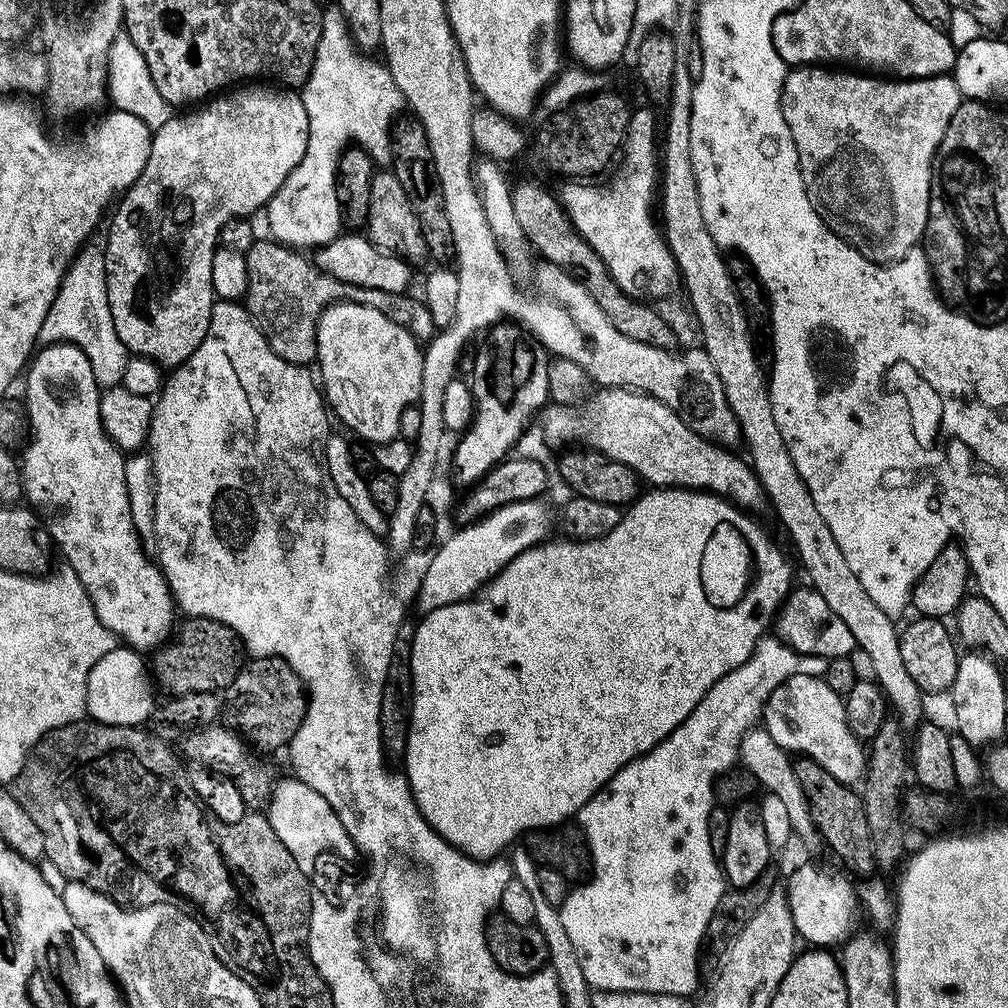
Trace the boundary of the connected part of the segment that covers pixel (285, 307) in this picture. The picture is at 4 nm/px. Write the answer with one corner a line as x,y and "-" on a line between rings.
272,238
265,239
257,239
253,247
246,253
248,261
246,307
248,315
255,320
260,333
268,339
270,350
274,350
274,354
278,354
278,358
282,358
291,364
311,365
316,360
316,327
320,321
320,315
334,302
360,304
370,306
372,309
382,310
399,325
407,327
408,331
422,342
430,340
435,335
436,327
432,315
421,299
410,298
411,295
407,293
396,295
390,294
389,291
370,290
369,287
354,286
350,282
338,282
338,278
321,271
309,257
307,260
304,257
307,255
303,251
293,250
286,244
281,244

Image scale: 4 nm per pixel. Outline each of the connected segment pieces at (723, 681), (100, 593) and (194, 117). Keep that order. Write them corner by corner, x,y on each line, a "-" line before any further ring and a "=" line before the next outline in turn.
768,634
762,636
761,640
756,643
756,653
742,666
738,666
727,672
722,678
718,678
718,682
714,682
714,686
710,686
706,698
702,698
702,702
698,702
698,706
694,706
690,718
686,718
686,722
682,722
682,726
675,728
662,743
651,748
645,756
638,756
626,766
622,766
622,770
618,770
616,777
597,796
590,798
590,802
586,802
586,806
580,808
578,821
580,820
581,826
584,827
582,835
590,849
590,864
594,869
594,875
598,877
598,920
596,920
594,930
580,930
580,946
574,946
574,949
577,951
578,962
581,963
586,982
592,990
596,992
674,994
685,998
691,997
691,992
695,990
696,983
700,980
704,935
710,926
710,918
726,891
724,869
721,867
721,861
711,849
710,830
708,829
714,807
716,783
722,776
737,767
740,758
740,740
750,729
761,723
764,707
770,694
774,694
774,690
786,683
791,676
806,674
807,676
823,677
827,668
828,661
820,656
801,656
793,648
780,643
779,639
=
74,343
50,344
41,347
39,351
31,357
30,363
26,368
26,377
28,381
24,384
23,403
26,405
26,415
28,417
28,435
26,443
23,445
24,460
19,461
20,479
22,481
22,492
26,497
27,503
31,505
37,516
44,521
45,529
50,537
51,543
60,547
60,552
64,555
63,563
78,574
102,626
106,626
112,631
113,636
119,638
127,647
137,650
155,650
173,635
174,625
177,623
178,609
176,602
172,597
172,591
168,588
168,581
164,579
164,573
160,571
155,563
148,561
148,556
144,553
144,548
140,545
142,540
141,533
136,531
132,521
132,504
128,501
128,487
126,486
126,470
124,462
125,453
121,452
112,439
104,433
102,418
100,417
100,397
102,388
96,383
94,372
91,369
90,362
87,361
86,354
80,351
=
232,90
227,94
217,95
215,98
209,99
207,103
203,106
197,107
195,110
188,110
185,116
180,116
180,114
174,114
169,121
165,123
161,128
155,129
152,134
152,145
150,146
150,158
146,158
146,166
142,166
142,174
138,174
138,178
133,182
128,191
123,193
119,197
118,203
115,205
114,211
111,213
112,225
108,228
108,241
102,244
102,251
105,258
105,268
106,268
106,290
108,291
110,312
113,315
114,330
117,331
118,338
125,344
127,351
131,353
132,356
144,356
148,360
153,360
154,363
160,365
161,369
171,370
180,367
190,358
190,354
194,354
194,350
198,350
198,346
202,342
202,338
206,338
206,330
210,326
210,318
212,317
212,306
217,303
216,295
214,294
214,286
212,285
212,279
210,278
210,266
214,266
214,254
216,249
220,244
220,231
222,230
224,224
230,222
231,220
236,220
240,217
251,217
251,212
258,213
270,203
274,198
274,194
282,186
282,182
286,182
286,178
291,174
292,171
298,166
298,162
302,162
302,158
306,154
306,146
308,145
308,119
306,118
306,110
304,109
303,99
295,91
292,90
272,90
276,92
236,92
240,90

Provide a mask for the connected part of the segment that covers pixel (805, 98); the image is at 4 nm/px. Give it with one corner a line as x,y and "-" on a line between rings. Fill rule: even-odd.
796,66
784,79
784,89
780,95
780,109
790,128
792,140
798,150
800,173
806,186
811,205
824,220
824,224
836,232
843,240
856,248
867,260
876,264
893,264
909,255
921,243
924,227
928,225
928,200
932,196
932,166
936,158
936,148
946,134
946,126
954,118
962,97
951,75
927,76
924,80
907,78
877,78
872,74
857,74
852,70
827,72
824,66

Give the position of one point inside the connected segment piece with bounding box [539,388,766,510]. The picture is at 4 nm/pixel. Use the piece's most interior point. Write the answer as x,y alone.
631,427

